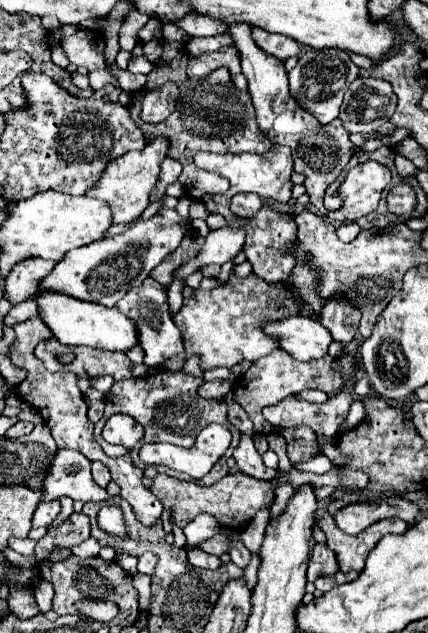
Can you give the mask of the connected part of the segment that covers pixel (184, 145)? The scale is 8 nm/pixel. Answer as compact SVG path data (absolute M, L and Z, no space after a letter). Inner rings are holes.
M177 54L171 60L171 64L155 66L149 72L143 90L133 94L135 102L129 104L129 112L131 112L133 122L143 130L147 142L155 140L157 136L165 136L169 140L169 152L167 154L171 158L179 160L181 166L183 166L179 182L185 186L185 192L191 198L203 198L205 194L225 192L229 188L229 182L225 178L217 176L217 174L199 170L193 162L193 154L197 154L199 150L213 150L213 152L219 152L219 154L243 154L243 152L263 154L271 148L271 142L265 138L265 134L255 124L255 110L253 110L249 92L241 92L233 86L229 70L225 66L217 68L213 74L209 74L201 80L189 78L185 74L185 66L187 66L187 56L185 54ZM167 82L175 82L179 86L179 98L177 98L177 108L175 108L173 116L169 116L167 122L161 122L161 124L141 122L141 118L139 118L139 112L141 112L139 98L141 98L141 94L147 92L147 90L159 90Z

